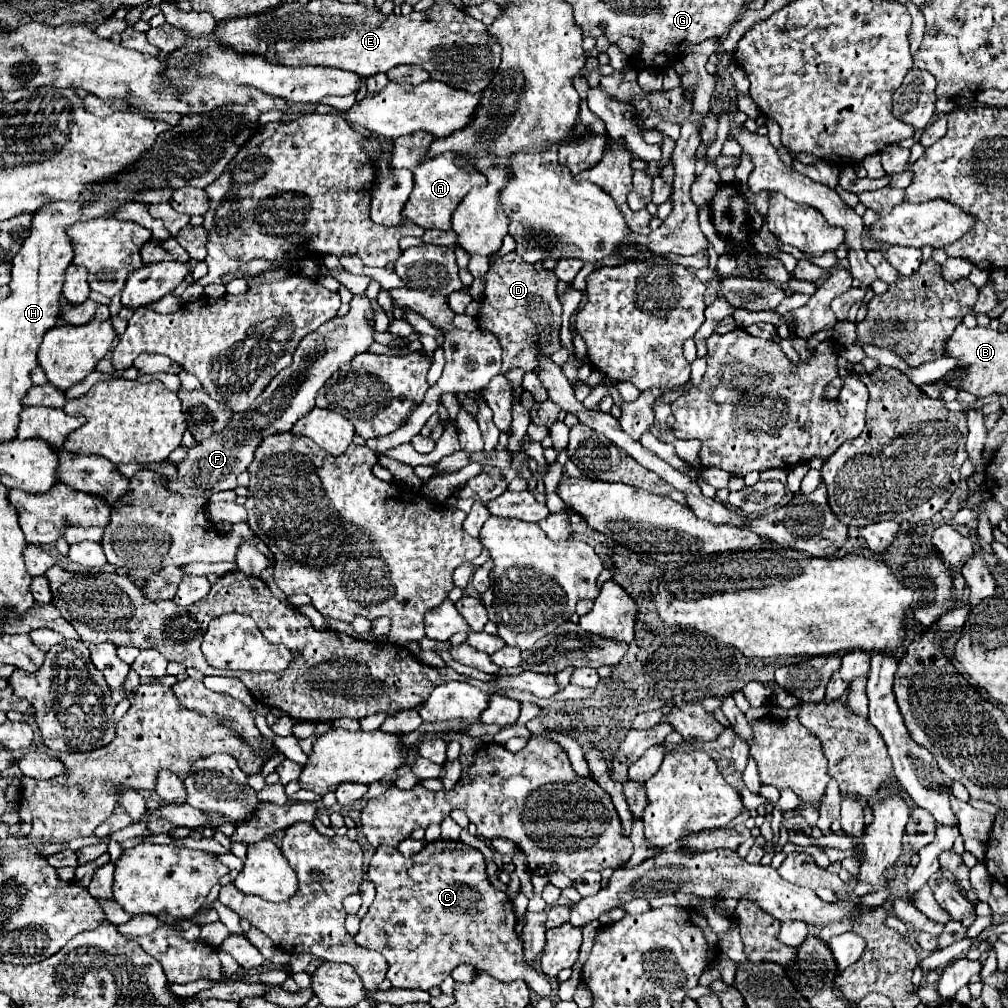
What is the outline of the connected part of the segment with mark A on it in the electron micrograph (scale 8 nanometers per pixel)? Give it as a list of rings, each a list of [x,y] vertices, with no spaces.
[[[444,153],[440,157],[422,161],[414,169],[414,191],[404,207],[404,219],[414,221],[422,229],[450,229],[450,217],[456,211],[458,203],[468,195],[472,187],[484,187],[486,177],[482,173],[466,173],[466,169],[458,169],[454,165],[454,153]]]

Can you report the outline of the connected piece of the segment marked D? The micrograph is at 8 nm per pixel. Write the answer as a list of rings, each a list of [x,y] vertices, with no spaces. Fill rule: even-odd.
[[[514,251],[492,261],[486,275],[478,327],[498,337],[504,351],[502,373],[512,369],[530,371],[534,365],[538,365],[540,355],[552,355],[552,351],[560,349],[562,305],[556,297],[556,283],[558,279],[554,273],[546,271],[542,263],[530,265]]]

